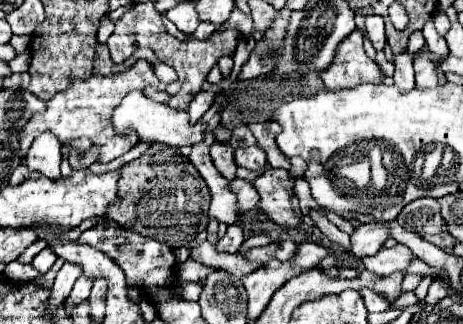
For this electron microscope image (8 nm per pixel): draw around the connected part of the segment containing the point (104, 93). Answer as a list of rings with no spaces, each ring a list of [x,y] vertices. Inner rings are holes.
[[[137,60],[135,66],[131,66],[129,70],[121,72],[121,74],[91,76],[89,80],[73,82],[67,90],[57,92],[47,102],[45,112],[33,114],[31,120],[25,124],[25,128],[19,132],[19,152],[21,152],[21,156],[27,154],[35,136],[39,136],[45,130],[53,132],[59,138],[63,148],[69,148],[69,144],[73,140],[87,136],[93,142],[93,146],[99,150],[99,162],[111,162],[111,160],[123,156],[127,150],[131,150],[131,146],[137,144],[137,136],[133,132],[127,134],[127,136],[115,134],[115,130],[111,126],[111,112],[113,112],[113,106],[117,106],[127,92],[143,90],[147,84],[163,90],[163,84],[157,80],[157,76],[155,76],[155,72],[153,72],[153,68],[147,60]]]

